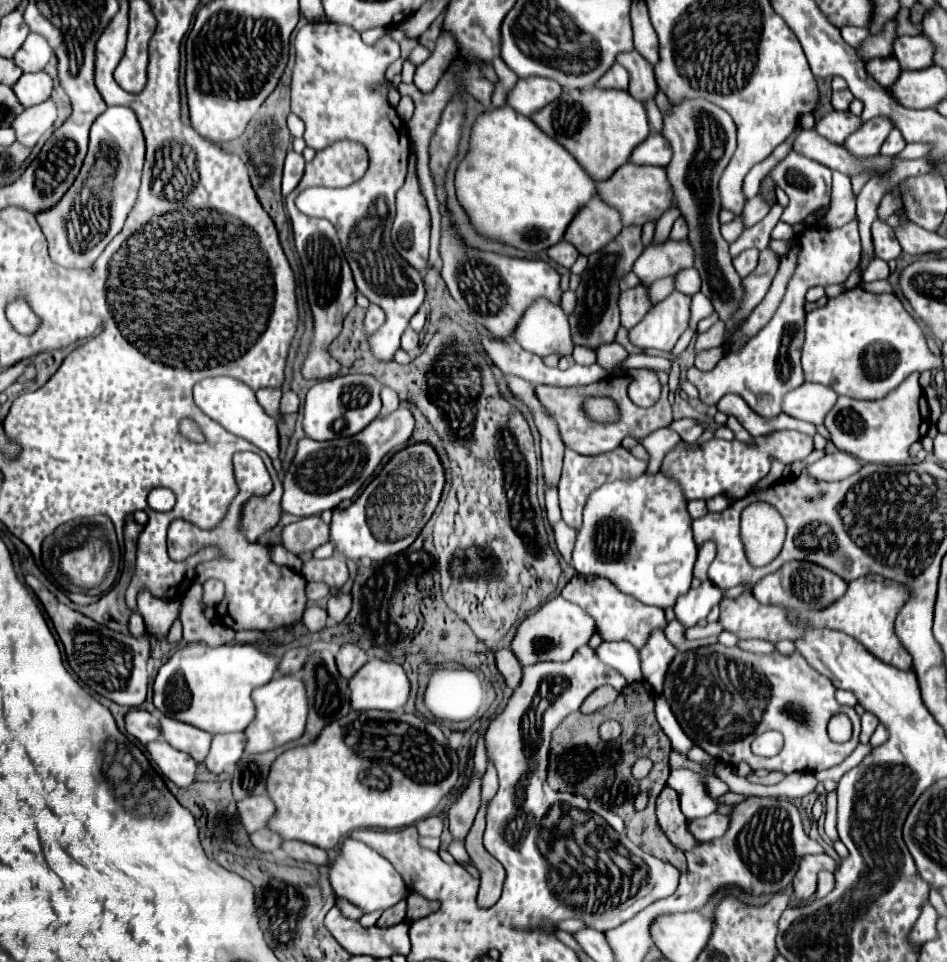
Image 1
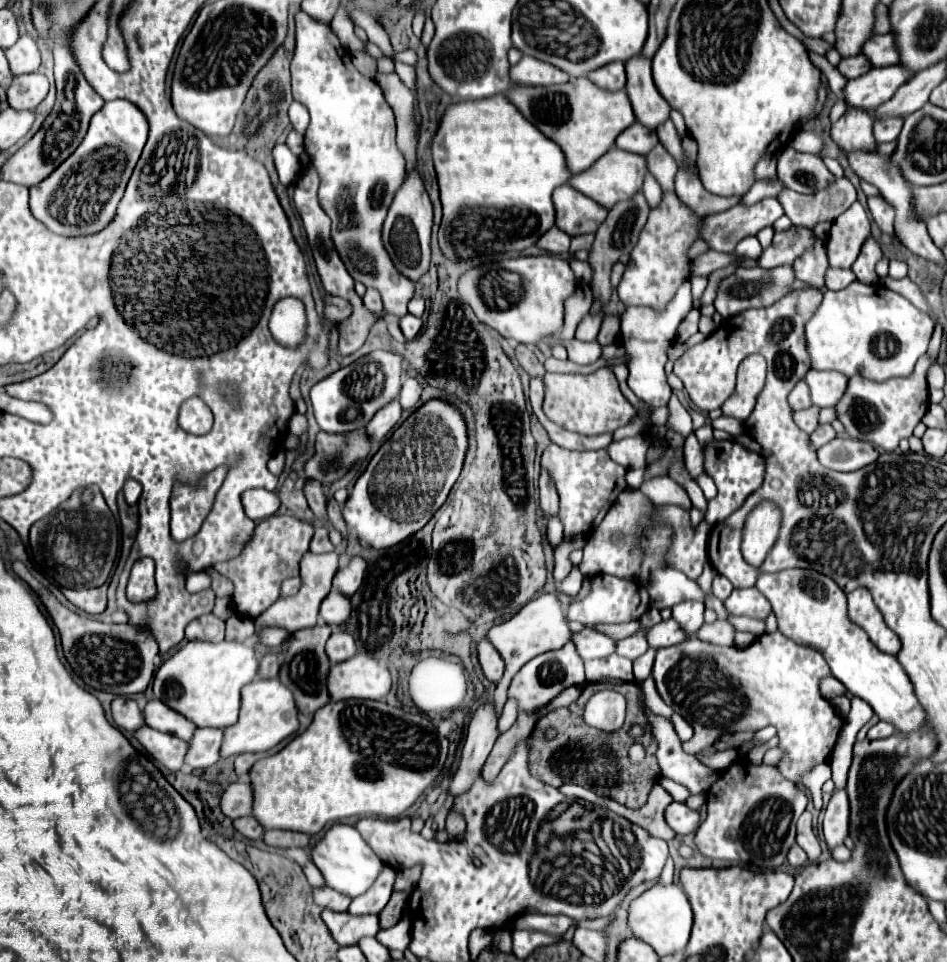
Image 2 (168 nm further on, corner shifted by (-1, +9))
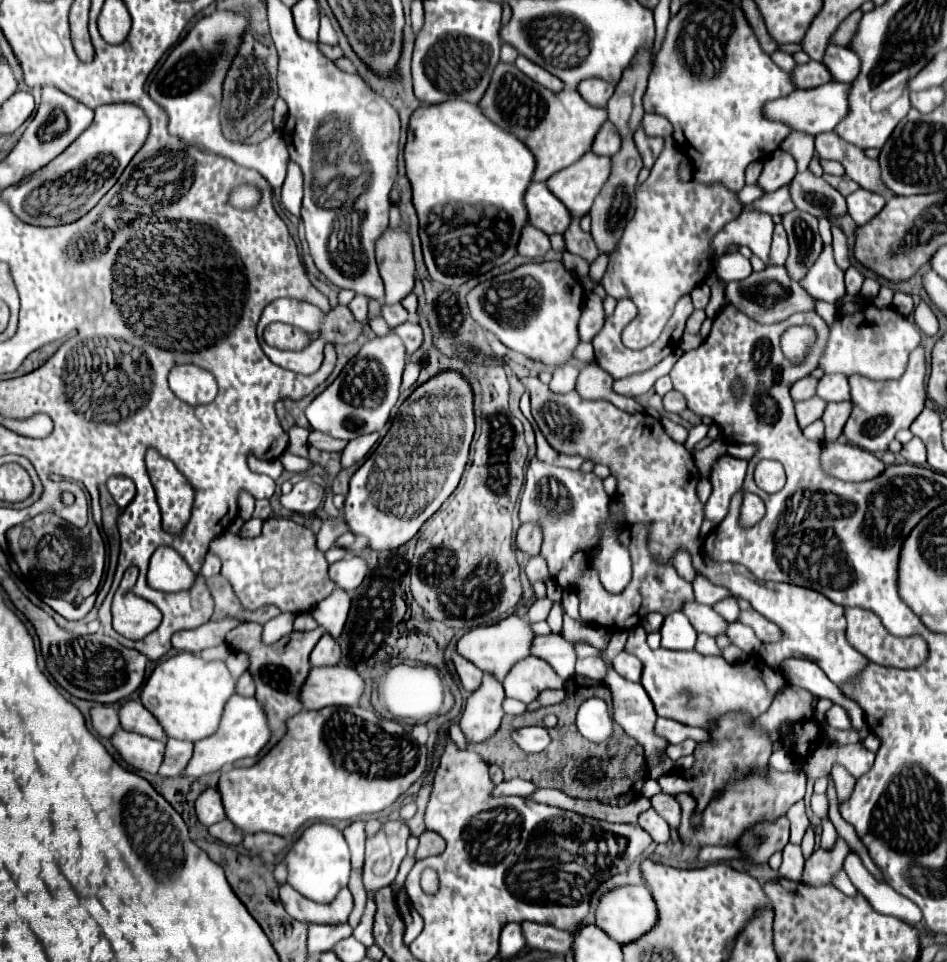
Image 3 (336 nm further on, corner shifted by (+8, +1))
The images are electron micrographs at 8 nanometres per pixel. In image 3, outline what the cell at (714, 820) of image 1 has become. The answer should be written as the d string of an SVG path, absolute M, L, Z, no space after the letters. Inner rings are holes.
M652 808L646 810L644 814L640 814L638 824L640 824L640 828L644 828L652 836L654 842L668 842L670 840L670 826Z

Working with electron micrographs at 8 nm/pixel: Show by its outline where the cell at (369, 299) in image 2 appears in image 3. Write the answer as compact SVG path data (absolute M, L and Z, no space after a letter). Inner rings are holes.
M356 294L356 296L352 298L352 302L348 304L348 308L350 308L350 312L354 314L354 318L356 318L358 322L364 322L364 320L366 320L366 314L368 314L368 298Z

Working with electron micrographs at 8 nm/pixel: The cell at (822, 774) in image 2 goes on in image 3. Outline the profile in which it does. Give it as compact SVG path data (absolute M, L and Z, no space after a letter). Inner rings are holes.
M808 826L804 838L801 842L801 849L805 860L807 860L811 854L814 852L815 847L815 834L812 826Z

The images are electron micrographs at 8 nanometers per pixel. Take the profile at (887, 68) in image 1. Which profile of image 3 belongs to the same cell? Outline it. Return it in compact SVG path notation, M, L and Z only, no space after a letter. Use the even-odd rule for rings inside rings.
M812 60L804 66L796 66L790 72L790 78L792 78L792 84L796 88L816 88L816 86L832 80L826 66L820 62L812 62Z

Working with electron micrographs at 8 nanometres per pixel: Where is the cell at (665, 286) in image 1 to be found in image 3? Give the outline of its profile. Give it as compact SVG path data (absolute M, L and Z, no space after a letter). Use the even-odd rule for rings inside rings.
M744 210L736 220L728 222L712 240L716 256L722 256L730 244L748 246L766 266L770 260L770 242L772 242L774 222L768 212Z

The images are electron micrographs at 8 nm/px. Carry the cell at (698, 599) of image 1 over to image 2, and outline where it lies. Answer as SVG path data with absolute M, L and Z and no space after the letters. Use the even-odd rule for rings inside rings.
M687 600L687 602L673 606L673 620L677 620L689 636L695 636L695 632L703 624L703 610L705 610L705 606L701 602Z

